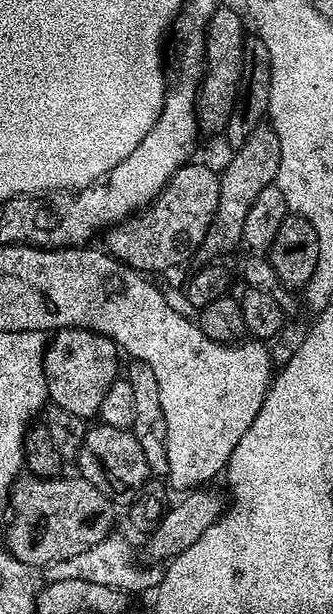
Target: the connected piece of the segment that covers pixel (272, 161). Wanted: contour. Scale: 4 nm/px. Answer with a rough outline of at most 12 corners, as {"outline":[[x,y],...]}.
{"outline":[[261,123],[220,173],[218,211],[195,260],[244,240],[254,199],[275,182],[282,147]]}

